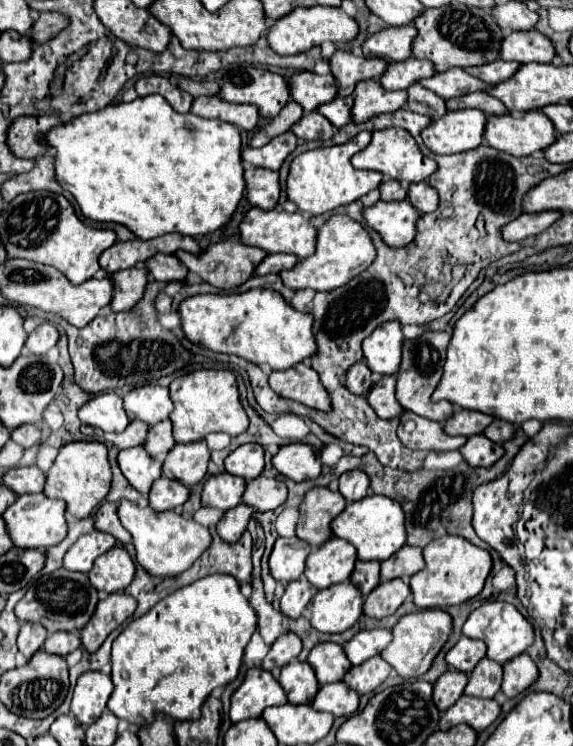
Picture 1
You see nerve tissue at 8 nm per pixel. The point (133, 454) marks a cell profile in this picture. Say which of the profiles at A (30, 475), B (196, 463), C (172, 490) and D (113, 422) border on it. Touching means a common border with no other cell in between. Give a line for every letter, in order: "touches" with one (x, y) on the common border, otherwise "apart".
A: apart
B: touches (162, 468)
C: touches (152, 484)
D: apart

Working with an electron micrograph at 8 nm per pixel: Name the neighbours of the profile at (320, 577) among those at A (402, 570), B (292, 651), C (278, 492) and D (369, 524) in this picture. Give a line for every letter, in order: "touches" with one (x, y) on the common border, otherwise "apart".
A: apart
B: apart
C: apart
D: touches (348, 542)

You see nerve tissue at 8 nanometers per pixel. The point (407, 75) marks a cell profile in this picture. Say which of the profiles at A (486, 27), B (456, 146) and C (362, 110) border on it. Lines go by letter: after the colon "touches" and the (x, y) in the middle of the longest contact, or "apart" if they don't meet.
A: touches (427, 60)
B: apart
C: touches (389, 90)

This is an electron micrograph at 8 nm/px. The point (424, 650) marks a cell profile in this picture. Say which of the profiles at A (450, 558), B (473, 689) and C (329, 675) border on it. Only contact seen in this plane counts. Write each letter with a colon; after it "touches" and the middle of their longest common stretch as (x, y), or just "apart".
A: touches (431, 608)
B: apart
C: apart

